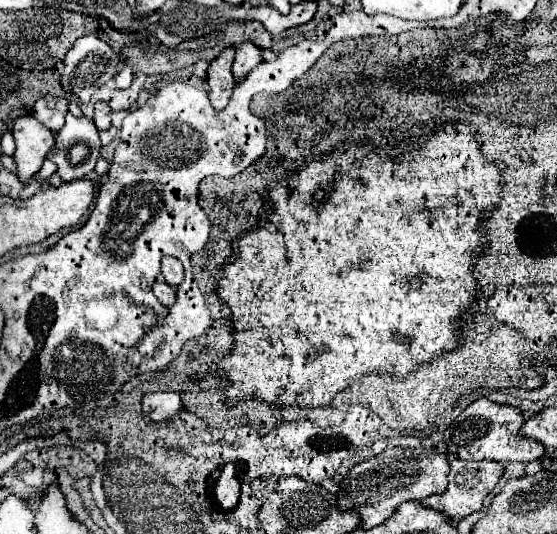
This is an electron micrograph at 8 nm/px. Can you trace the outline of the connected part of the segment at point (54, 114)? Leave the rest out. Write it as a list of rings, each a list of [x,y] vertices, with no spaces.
[[[44,96],[34,104],[32,114],[36,116],[38,122],[48,126],[54,134],[64,126],[64,116],[68,112],[66,98],[54,98],[54,96]]]

